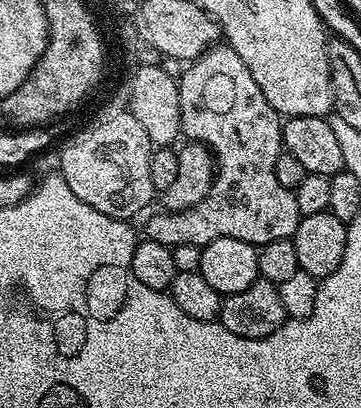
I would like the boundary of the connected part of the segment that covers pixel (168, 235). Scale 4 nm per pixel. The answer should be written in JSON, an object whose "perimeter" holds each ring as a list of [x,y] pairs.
{"perimeter":[[[225,43],[206,50],[201,57],[189,62],[177,78],[180,91],[180,123],[182,137],[209,147],[216,158],[216,172],[210,190],[200,203],[190,209],[161,211],[146,221],[146,237],[158,245],[207,245],[212,239],[240,239],[244,243],[261,247],[276,239],[293,238],[303,215],[296,207],[294,191],[276,179],[276,159],[284,152],[282,144],[283,118],[264,99],[264,91],[256,87],[252,71],[244,67],[244,59]]]}

